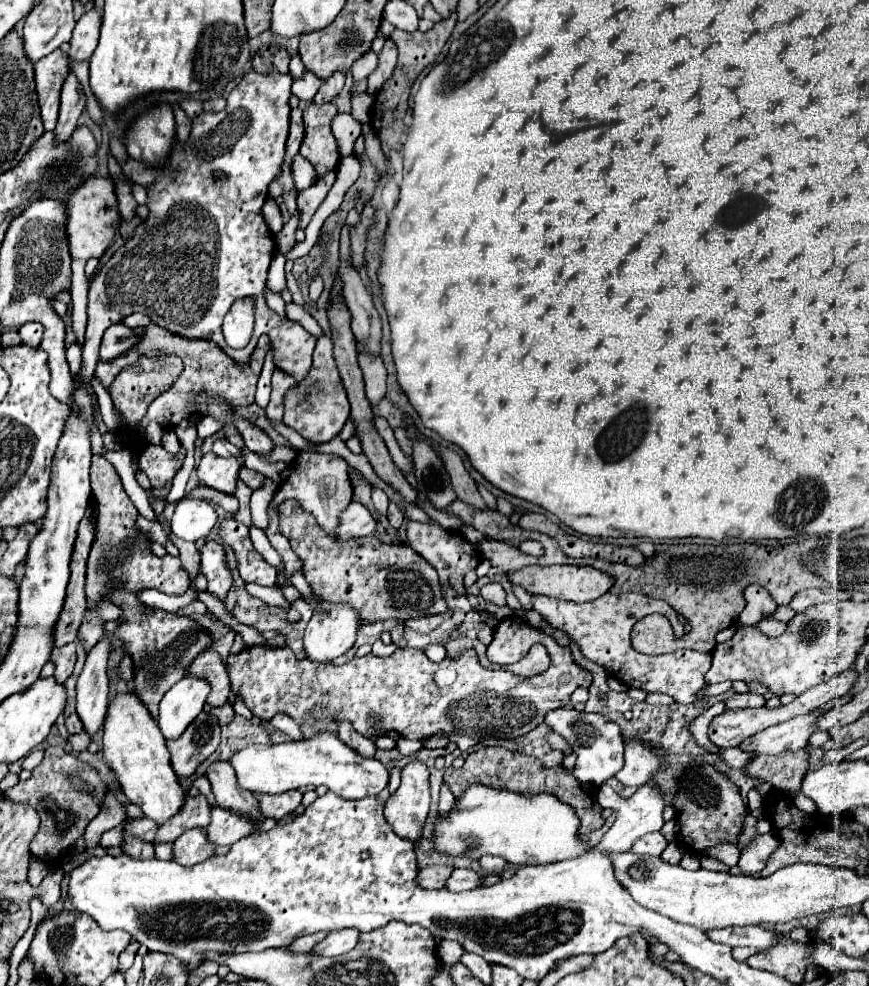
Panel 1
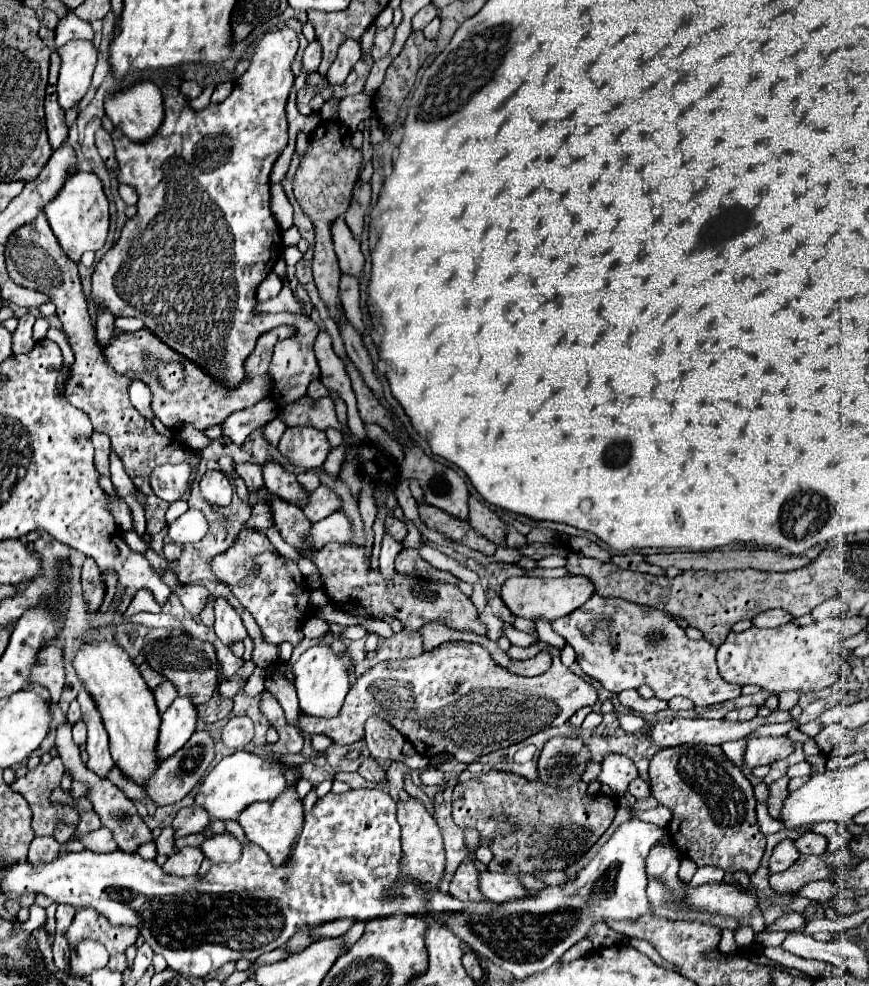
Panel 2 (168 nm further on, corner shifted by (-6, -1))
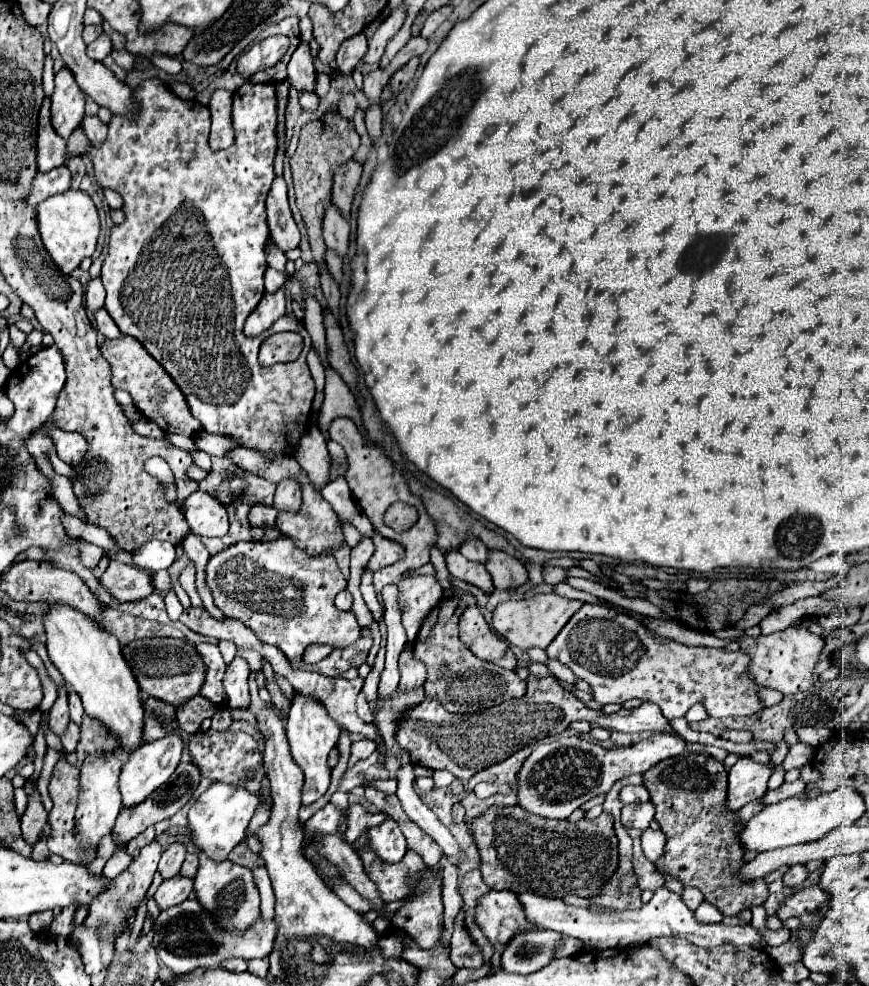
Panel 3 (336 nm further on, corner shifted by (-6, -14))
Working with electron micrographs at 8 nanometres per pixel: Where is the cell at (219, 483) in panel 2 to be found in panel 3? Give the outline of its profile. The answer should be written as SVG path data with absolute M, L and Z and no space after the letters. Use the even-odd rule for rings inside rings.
M195 491L185 499L183 511L187 523L195 535L207 537L223 537L229 531L229 517L225 505L205 491Z

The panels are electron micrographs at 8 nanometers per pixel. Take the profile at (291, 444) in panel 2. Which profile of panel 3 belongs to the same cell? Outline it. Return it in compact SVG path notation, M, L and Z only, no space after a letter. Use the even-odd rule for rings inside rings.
M293 477L281 479L281 483L277 485L277 491L275 491L273 507L279 511L293 511L299 505L301 505L301 485Z

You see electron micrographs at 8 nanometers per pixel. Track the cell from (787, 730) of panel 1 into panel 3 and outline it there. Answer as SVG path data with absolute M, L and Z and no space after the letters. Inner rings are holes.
M739 757L729 769L729 793L727 807L741 809L745 803L765 795L765 783L773 773L773 765L757 763L751 757Z

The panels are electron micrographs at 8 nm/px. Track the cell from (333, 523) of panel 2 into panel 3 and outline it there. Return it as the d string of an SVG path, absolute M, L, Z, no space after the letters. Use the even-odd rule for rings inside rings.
M285 535L275 541L239 541L213 555L207 563L207 585L213 593L215 605L227 617L241 619L255 631L261 641L281 649L291 663L301 661L305 647L311 643L321 643L343 651L347 647L353 647L361 637L361 627L355 615L351 611L339 611L333 605L335 595L347 587L347 581L339 573L335 557L329 551L309 555Z

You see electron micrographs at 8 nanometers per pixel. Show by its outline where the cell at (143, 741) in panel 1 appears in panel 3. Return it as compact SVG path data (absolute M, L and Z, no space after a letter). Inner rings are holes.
M57 603L51 605L51 611L45 615L45 631L47 631L49 659L59 669L65 683L81 697L85 713L89 717L101 721L109 729L109 733L113 737L117 737L119 751L123 751L123 753L137 751L143 745L143 717L145 717L145 711L143 711L143 703L141 703L139 683L137 683L135 675L131 673L127 661L123 659L121 645L119 645L117 637L109 635L103 629L99 629L95 621L91 621L83 613L71 609L69 605L57 605Z

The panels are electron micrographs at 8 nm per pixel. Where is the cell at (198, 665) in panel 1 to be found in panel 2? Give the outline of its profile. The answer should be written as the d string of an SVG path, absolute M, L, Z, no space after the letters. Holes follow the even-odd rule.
M189 634L167 636L167 638L161 638L161 640L149 642L143 648L143 656L153 670L163 674L177 688L179 694L189 694L189 698L193 698L195 706L207 702L213 696L215 686L219 684L215 646L209 644L209 642L203 642L199 638L193 638Z

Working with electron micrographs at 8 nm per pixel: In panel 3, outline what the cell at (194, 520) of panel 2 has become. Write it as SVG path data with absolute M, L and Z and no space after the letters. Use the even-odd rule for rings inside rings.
M151 541L133 551L133 563L147 569L147 571L157 571L157 569L167 569L175 561L175 545L169 541Z

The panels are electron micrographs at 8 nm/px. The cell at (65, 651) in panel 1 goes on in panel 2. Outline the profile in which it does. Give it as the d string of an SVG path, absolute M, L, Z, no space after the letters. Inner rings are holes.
M45 644L37 654L37 666L33 666L29 674L29 684L45 686L51 692L53 704L59 702L61 690L65 686L65 668L63 668L63 652L53 646Z

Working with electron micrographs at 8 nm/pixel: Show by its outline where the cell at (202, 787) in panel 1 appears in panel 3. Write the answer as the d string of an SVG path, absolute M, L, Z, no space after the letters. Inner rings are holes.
M257 867L252 871L260 894L261 914L265 919L272 919L275 916L275 896L268 872L265 867Z

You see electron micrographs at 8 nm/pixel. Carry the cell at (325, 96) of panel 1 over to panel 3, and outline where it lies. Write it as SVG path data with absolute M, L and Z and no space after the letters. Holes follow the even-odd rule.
M363 33L355 35L353 39L347 39L337 51L337 71L341 75L351 75L363 61L365 53L367 53L367 39Z

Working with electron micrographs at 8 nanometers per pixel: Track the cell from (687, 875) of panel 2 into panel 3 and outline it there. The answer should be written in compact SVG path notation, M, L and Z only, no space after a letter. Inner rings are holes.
M685 887L681 895L683 895L683 901L685 901L693 911L695 911L695 909L699 907L699 903L703 901L703 895L701 895L697 889L693 889L693 887Z

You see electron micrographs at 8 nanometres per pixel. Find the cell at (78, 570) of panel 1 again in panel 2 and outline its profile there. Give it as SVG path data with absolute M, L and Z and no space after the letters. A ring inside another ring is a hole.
M87 558L83 564L83 574L81 574L81 584L83 584L83 594L89 600L89 608L97 610L99 604L103 604L105 598L105 582L101 572L97 570L97 564L93 558Z

